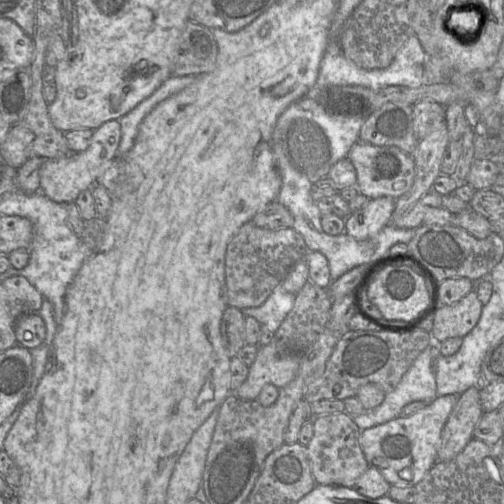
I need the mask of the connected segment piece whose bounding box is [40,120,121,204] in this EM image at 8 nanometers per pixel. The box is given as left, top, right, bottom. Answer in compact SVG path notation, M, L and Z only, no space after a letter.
M110 120L94 130L90 145L85 151L58 159L44 159L40 167L40 192L57 203L75 202L82 191L96 185L97 179L119 157L120 141L120 123L118 120Z

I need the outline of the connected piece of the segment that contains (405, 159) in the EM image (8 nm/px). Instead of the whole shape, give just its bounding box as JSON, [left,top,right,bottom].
[347,141,415,199]

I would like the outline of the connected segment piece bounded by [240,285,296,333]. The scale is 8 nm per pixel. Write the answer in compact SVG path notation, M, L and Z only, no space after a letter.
M281 285L277 286L259 307L240 309L244 316L255 318L260 324L266 325L273 333L292 310L296 295L286 291Z

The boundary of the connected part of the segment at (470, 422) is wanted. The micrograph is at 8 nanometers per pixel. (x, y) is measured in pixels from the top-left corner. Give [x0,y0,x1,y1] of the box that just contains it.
[437,386,484,461]

